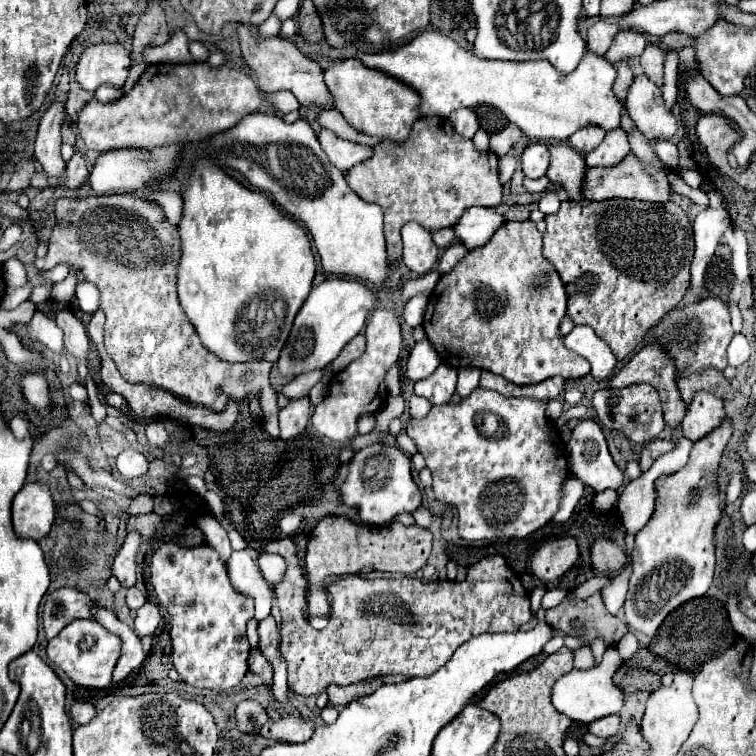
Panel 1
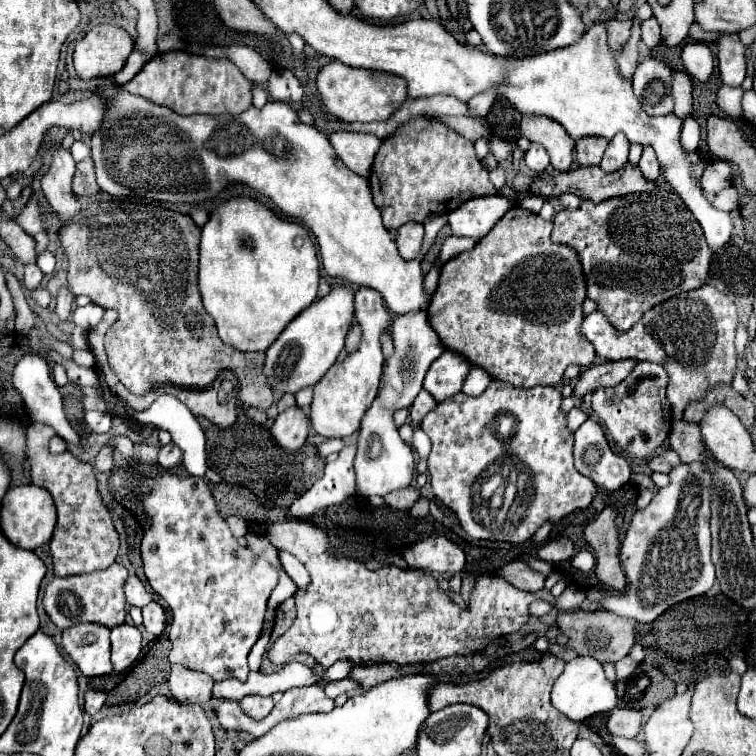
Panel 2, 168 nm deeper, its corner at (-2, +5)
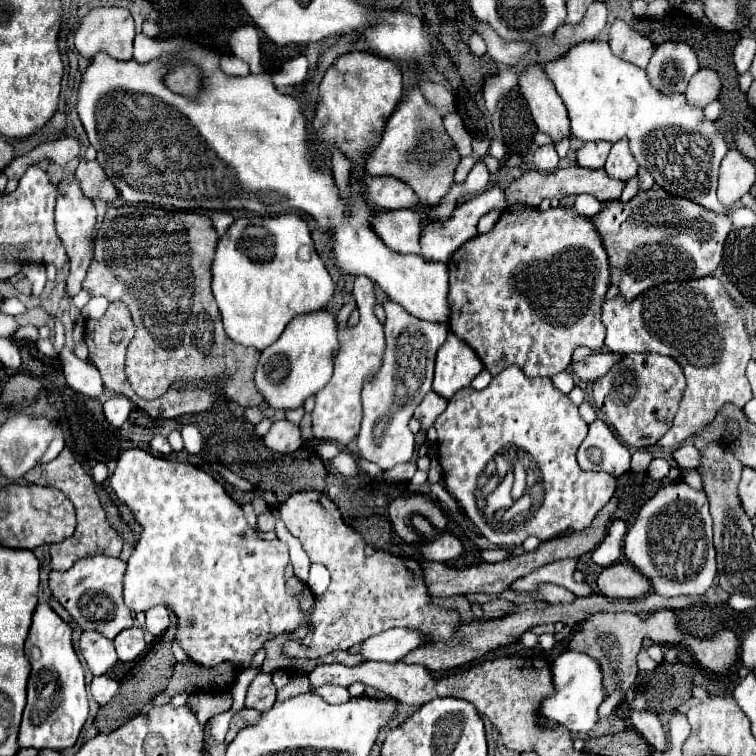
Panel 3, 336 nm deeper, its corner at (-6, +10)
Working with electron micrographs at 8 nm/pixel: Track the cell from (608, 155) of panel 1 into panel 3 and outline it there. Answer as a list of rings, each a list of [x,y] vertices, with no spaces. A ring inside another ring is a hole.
[[[623,138],[619,142],[613,144],[611,148],[611,154],[605,162],[605,172],[615,178],[615,180],[631,180],[635,174],[637,174],[637,162],[635,158],[631,156],[631,150],[629,150],[629,140]]]

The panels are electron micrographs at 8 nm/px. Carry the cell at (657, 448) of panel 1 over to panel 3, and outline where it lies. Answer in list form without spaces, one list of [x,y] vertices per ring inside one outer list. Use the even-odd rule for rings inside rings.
[[[685,442],[673,452],[673,460],[679,468],[695,468],[699,464],[699,452],[691,442]]]

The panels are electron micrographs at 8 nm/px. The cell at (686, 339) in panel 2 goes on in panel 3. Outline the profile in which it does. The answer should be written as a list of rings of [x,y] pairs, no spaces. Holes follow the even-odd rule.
[[[707,276],[701,280],[663,284],[663,286],[647,290],[647,294],[641,294],[631,304],[619,296],[613,300],[605,300],[601,308],[601,322],[607,328],[605,346],[611,352],[617,352],[617,354],[657,352],[657,354],[669,356],[681,366],[687,378],[687,386],[679,402],[679,410],[675,414],[673,426],[659,440],[659,446],[677,448],[683,444],[683,440],[691,438],[705,424],[709,424],[725,402],[733,402],[735,406],[743,408],[751,400],[751,386],[745,376],[745,366],[751,360],[751,344],[749,344],[747,332],[743,330],[743,316],[739,308],[733,304],[723,284],[715,276]]]

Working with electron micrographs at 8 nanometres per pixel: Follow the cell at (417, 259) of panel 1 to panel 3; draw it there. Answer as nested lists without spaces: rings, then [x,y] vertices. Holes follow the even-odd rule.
[[[391,210],[391,212],[379,212],[373,220],[373,228],[377,230],[379,238],[395,252],[399,254],[419,254],[421,252],[421,242],[419,236],[423,232],[425,220],[421,218],[419,212],[415,210]]]

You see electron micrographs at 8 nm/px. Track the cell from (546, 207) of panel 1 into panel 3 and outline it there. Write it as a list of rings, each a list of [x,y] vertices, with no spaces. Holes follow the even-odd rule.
[[[581,194],[581,196],[577,196],[577,200],[575,200],[575,210],[577,210],[579,214],[593,216],[593,214],[597,214],[597,212],[601,210],[601,202],[599,202],[597,198],[591,198],[589,194]]]

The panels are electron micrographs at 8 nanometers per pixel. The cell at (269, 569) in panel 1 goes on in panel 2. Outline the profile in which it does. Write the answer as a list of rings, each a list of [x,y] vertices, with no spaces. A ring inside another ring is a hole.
[[[281,551],[281,563],[283,563],[283,569],[287,571],[287,575],[299,585],[299,589],[307,589],[309,587],[309,575],[307,575],[307,569],[289,553],[283,553]]]

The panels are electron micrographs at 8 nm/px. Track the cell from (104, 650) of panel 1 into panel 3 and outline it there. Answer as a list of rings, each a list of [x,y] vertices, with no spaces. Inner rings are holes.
[[[85,630],[79,640],[81,654],[89,666],[89,670],[99,676],[105,674],[115,662],[117,662],[117,652],[113,646],[113,640],[105,638],[103,634],[97,634],[95,630]]]

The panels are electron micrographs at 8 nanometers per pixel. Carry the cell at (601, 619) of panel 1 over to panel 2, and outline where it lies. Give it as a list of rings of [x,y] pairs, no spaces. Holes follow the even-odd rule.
[[[575,611],[575,613],[561,613],[557,617],[557,625],[561,633],[569,637],[567,647],[573,649],[577,655],[589,655],[595,657],[599,663],[617,663],[623,659],[637,637],[635,621],[627,617],[619,617],[609,611]]]

